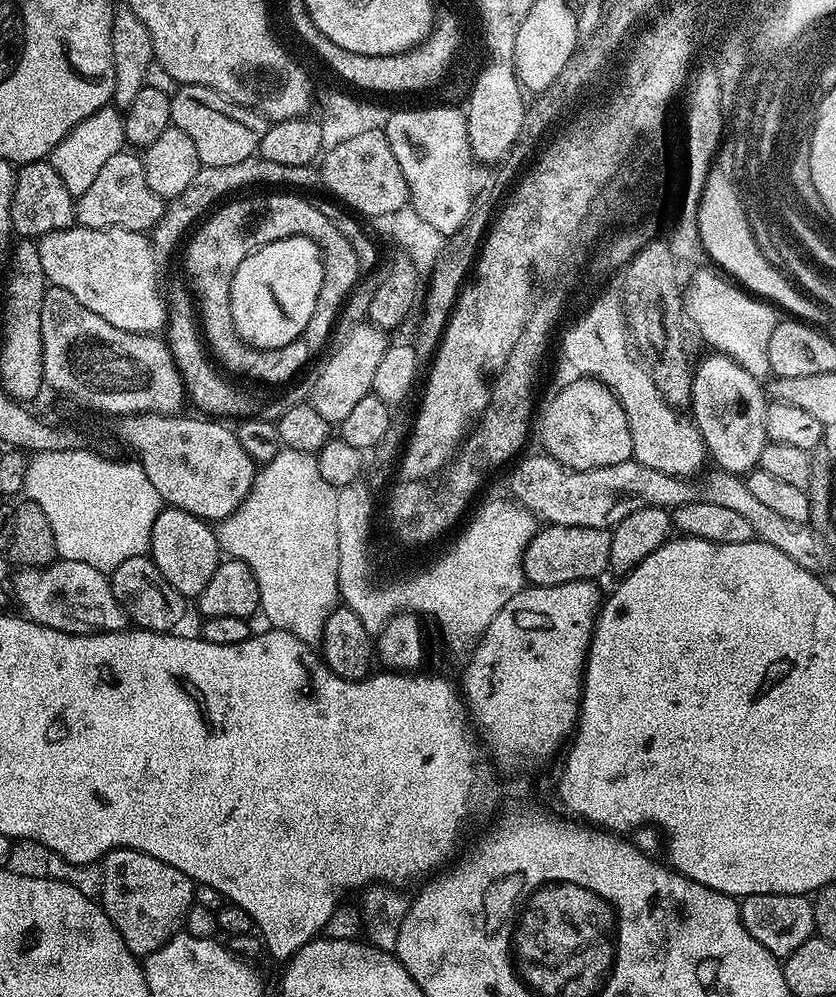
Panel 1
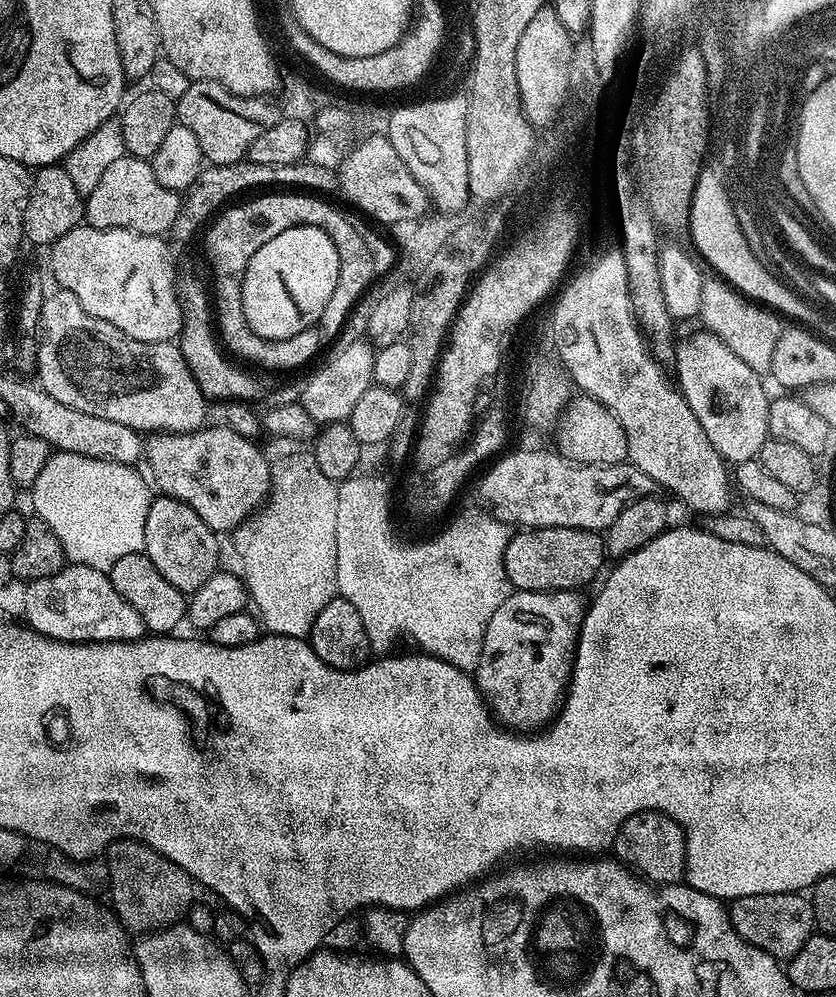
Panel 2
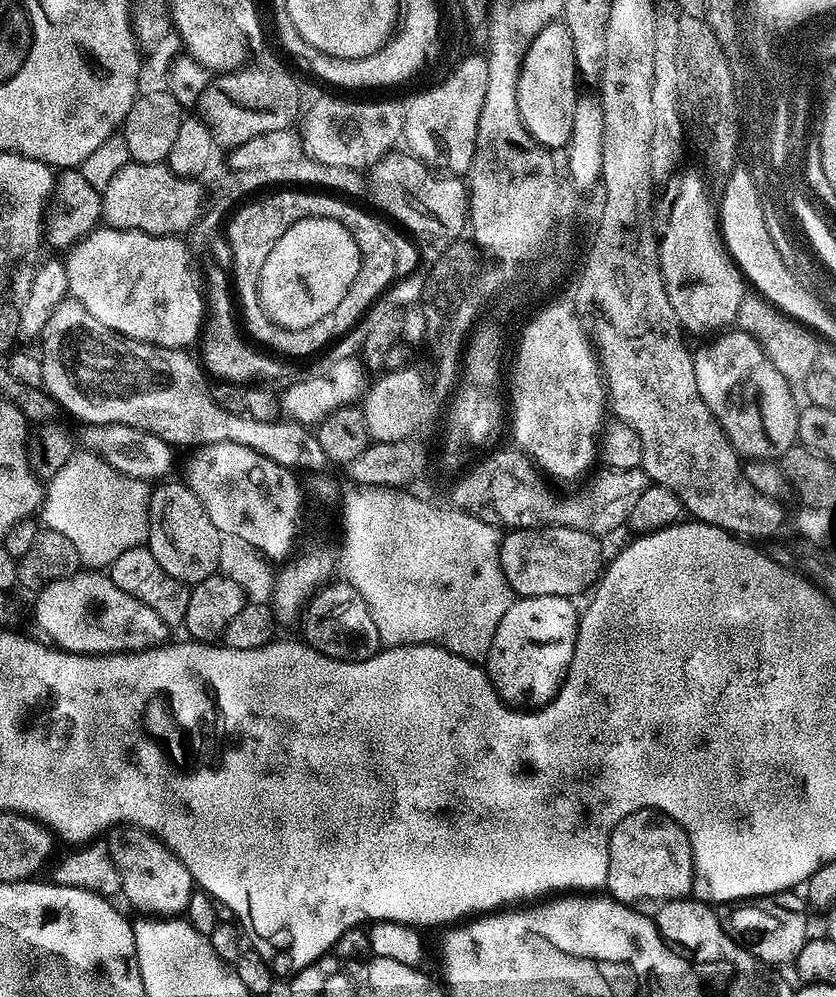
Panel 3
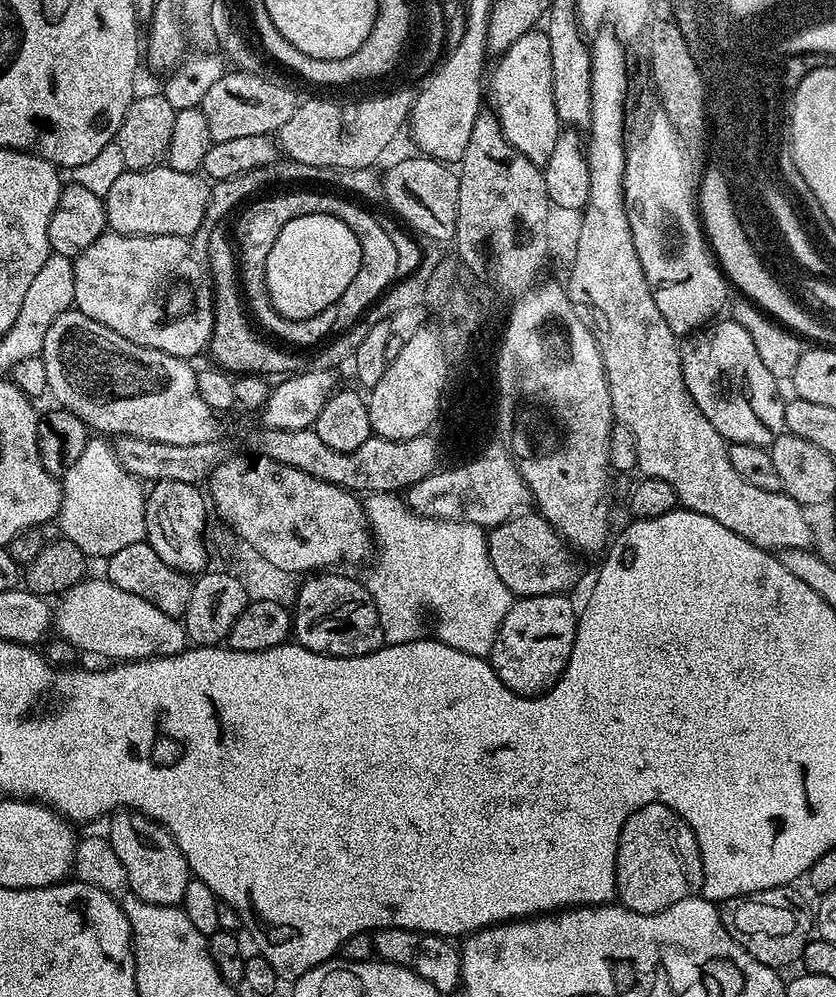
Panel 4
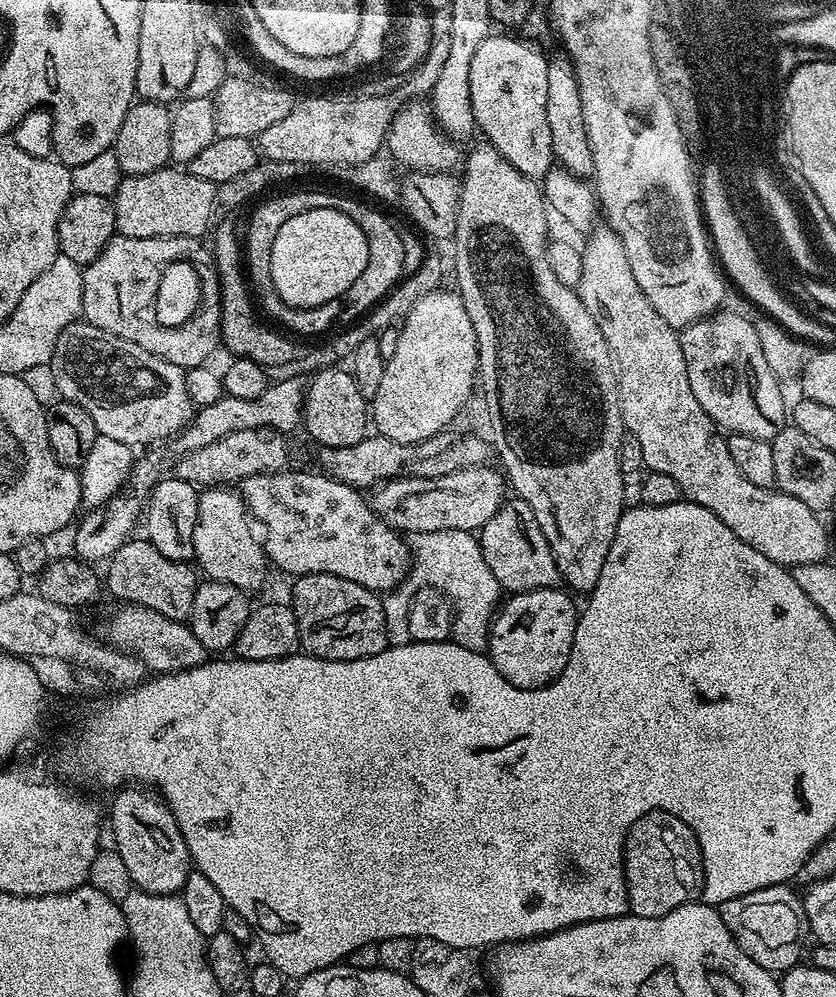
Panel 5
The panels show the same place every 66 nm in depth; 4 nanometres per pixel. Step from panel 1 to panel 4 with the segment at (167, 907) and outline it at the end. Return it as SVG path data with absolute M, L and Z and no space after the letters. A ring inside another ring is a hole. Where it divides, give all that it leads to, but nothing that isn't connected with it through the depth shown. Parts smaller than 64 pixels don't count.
M135 810L117 811L111 817L111 820L112 825L106 831L106 837L109 843L112 844L119 861L122 862L122 866L125 867L125 878L131 895L137 896L138 899L145 900L150 904L179 905L186 894L190 873L186 858L179 846L172 841L172 835L159 822L149 820L147 816L142 816Z

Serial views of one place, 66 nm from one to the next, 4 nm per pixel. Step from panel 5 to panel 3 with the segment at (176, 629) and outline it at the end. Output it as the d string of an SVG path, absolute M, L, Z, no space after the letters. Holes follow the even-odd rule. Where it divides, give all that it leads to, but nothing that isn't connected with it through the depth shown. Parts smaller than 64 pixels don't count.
M81 570L75 572L72 576L55 580L47 584L44 588L39 589L39 591L35 593L35 596L37 626L49 636L47 639L51 641L55 647L62 648L66 652L83 652L90 656L98 656L106 652L140 652L143 648L158 648L169 639L169 625L164 624L162 618L158 618L158 614L154 614L154 610L150 610L150 606L146 606L146 602L138 602L138 598L130 598L130 594L126 594L126 590L118 590L118 586L114 586L114 582L111 578L100 570Z

